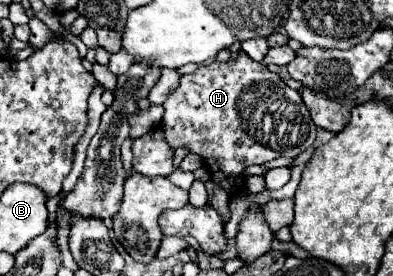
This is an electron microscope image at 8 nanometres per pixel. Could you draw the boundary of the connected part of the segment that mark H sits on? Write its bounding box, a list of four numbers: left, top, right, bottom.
[163,52,317,194]

